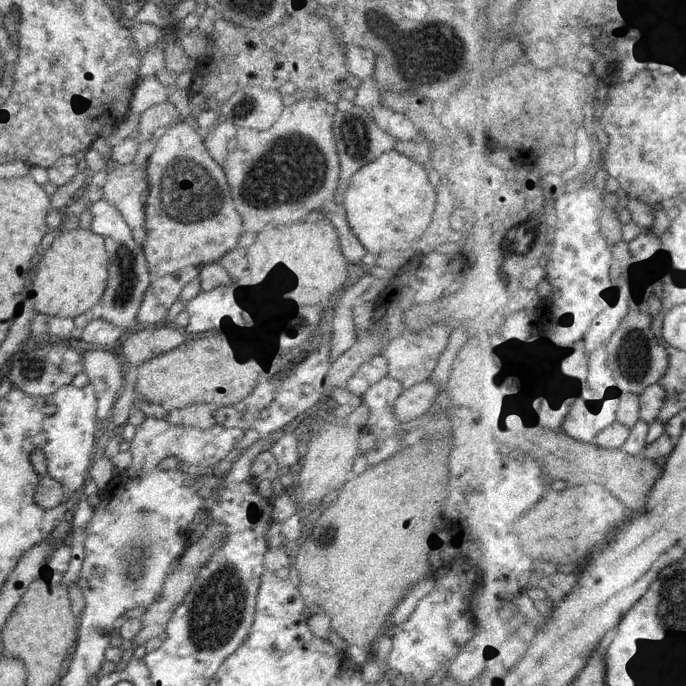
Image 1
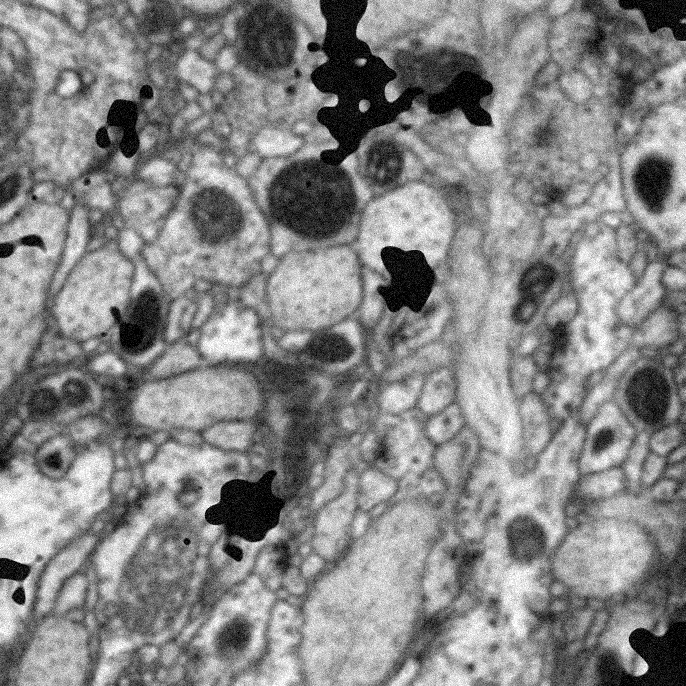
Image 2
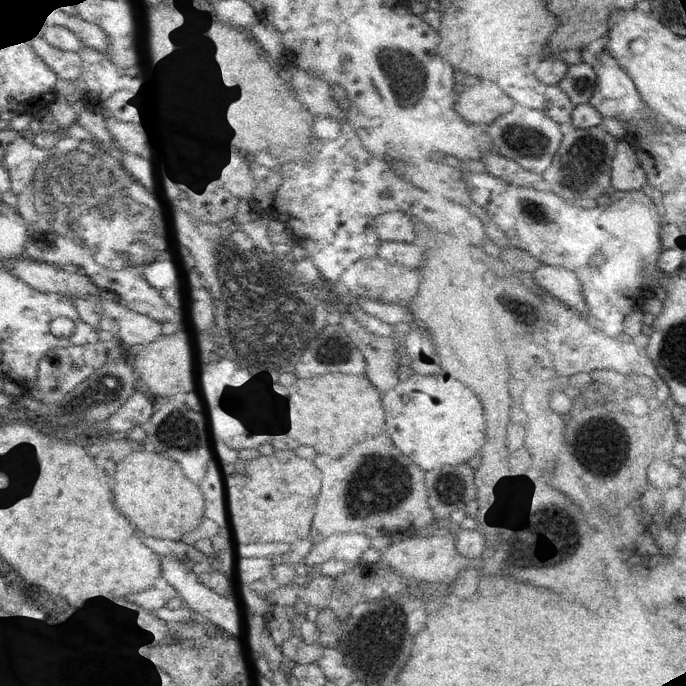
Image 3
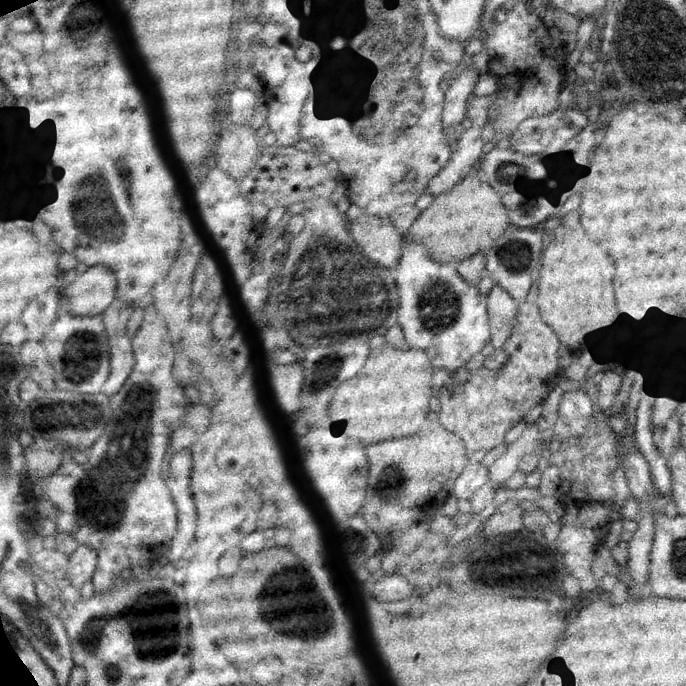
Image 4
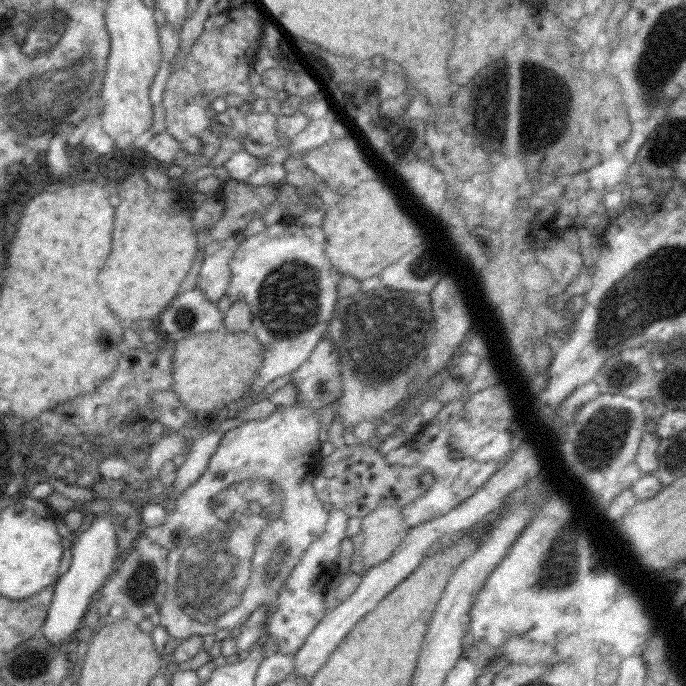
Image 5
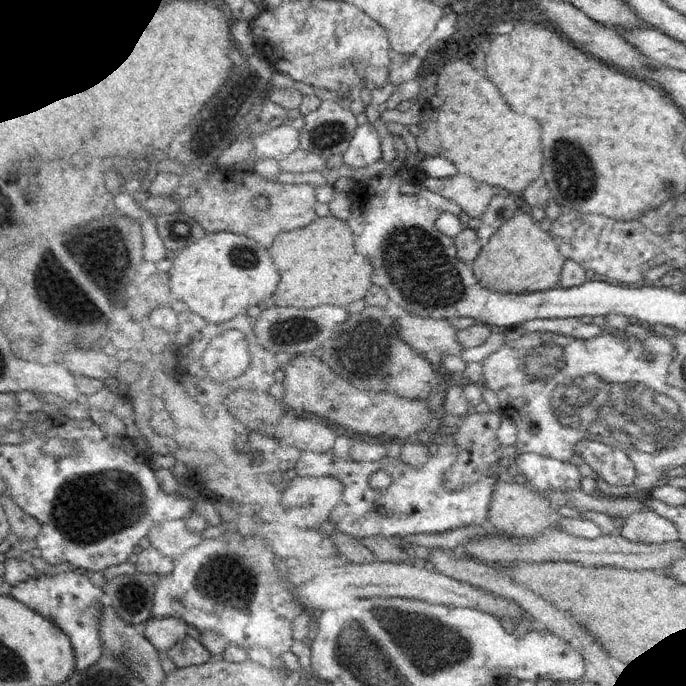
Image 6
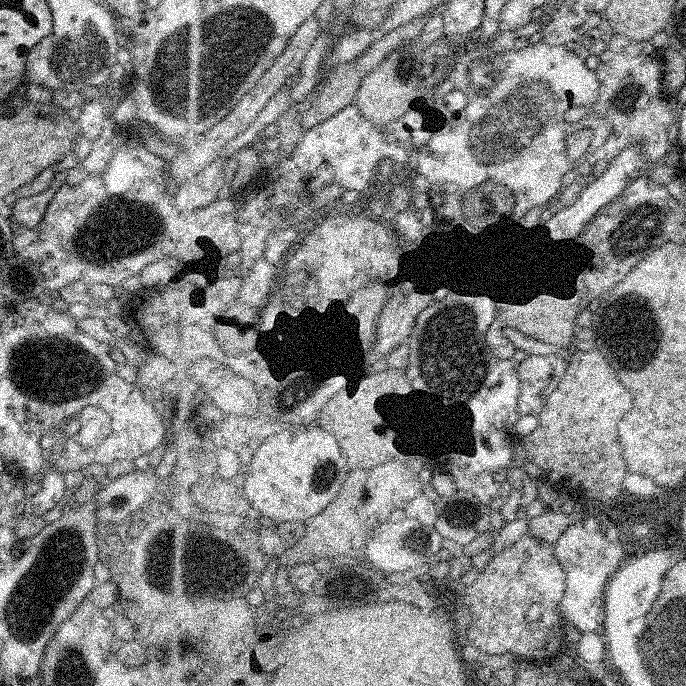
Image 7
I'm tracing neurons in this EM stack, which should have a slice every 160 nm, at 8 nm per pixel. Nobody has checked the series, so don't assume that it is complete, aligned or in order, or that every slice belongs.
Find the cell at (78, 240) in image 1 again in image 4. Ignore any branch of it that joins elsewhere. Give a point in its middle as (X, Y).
(574, 298)

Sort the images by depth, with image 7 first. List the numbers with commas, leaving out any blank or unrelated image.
7, 6, 5, 4, 3, 2, 1

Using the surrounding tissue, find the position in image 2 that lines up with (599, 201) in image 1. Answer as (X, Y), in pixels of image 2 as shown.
(621, 236)

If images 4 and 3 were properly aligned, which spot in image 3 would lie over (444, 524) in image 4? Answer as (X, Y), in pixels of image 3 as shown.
(389, 546)

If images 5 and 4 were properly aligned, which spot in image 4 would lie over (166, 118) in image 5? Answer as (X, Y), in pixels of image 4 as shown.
(615, 426)

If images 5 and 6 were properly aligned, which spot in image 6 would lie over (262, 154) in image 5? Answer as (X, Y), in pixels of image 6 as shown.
(341, 141)

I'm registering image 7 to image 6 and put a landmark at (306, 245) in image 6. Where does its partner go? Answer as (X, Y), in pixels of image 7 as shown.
(375, 442)

